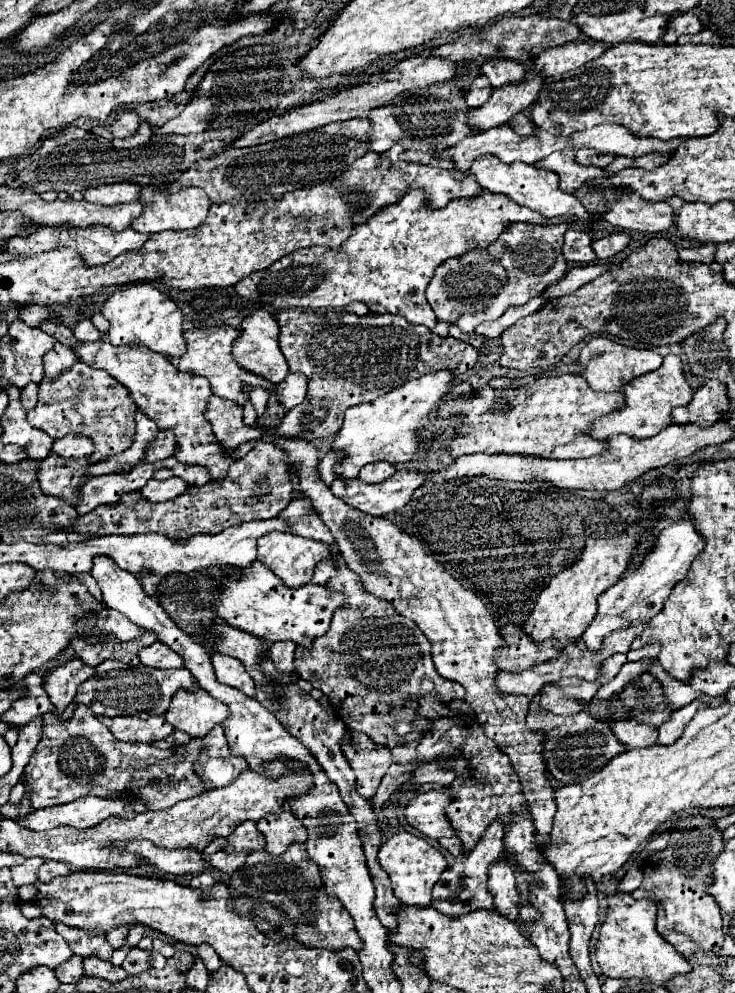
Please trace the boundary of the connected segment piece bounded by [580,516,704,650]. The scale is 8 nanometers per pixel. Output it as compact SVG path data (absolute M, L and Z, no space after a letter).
M688 516L664 528L654 540L654 546L644 556L644 560L636 568L630 568L624 574L624 578L620 578L616 584L612 584L606 592L598 596L598 612L594 620L590 622L590 628L586 628L586 632L580 638L586 644L586 648L600 650L600 644L604 642L604 638L612 634L614 630L620 630L630 624L644 622L656 616L662 608L662 602L668 598L672 586L684 580L692 560L702 548L704 548L704 538L696 532L696 526L692 524L692 520L688 520Z

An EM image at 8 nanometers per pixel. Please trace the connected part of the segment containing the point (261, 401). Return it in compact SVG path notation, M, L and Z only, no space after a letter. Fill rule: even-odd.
M254 388L250 392L250 402L254 404L254 408L260 408L262 410L268 404L268 392L264 388Z

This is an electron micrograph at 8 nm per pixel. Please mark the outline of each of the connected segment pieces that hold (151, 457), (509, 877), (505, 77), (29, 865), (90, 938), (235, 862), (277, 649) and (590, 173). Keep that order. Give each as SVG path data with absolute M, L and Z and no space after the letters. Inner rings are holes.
M160 432L158 434L158 438L152 442L152 444L148 444L148 448L146 448L146 462L158 462L158 460L164 460L164 458L168 458L168 456L172 456L174 454L174 448L176 448L176 438L174 438L174 434L172 432Z
M498 862L492 864L488 870L488 890L494 894L494 906L500 910L502 916L520 922L516 918L516 908L518 908L518 892L516 892L516 882L514 882L514 868L512 864Z
M490 58L482 64L482 74L488 76L492 88L500 88L504 84L520 82L526 76L526 68L520 62L514 60L502 60L502 58Z
M28 858L24 864L12 866L10 870L12 870L12 880L14 880L14 884L16 884L18 888L24 886L24 884L34 884L34 882L38 880L36 872L38 872L38 868L40 868L42 864L44 864L42 858Z
M56 924L56 932L78 956L98 956L100 960L112 958L112 946L98 932L84 932L82 928L68 928L66 924Z
M218 850L212 856L204 856L204 860L208 860L210 866L220 868L226 874L232 874L232 872L236 872L236 868L244 866L244 860L248 858L248 854L250 852L224 852L224 850Z
M288 640L284 642L274 642L269 648L269 657L272 658L275 667L280 672L296 672L294 669L295 649L297 644Z
M571 149L553 152L550 156L536 162L534 166L556 172L560 176L560 190L568 194L574 194L576 190L580 190L580 186L604 176L606 172L596 166L580 166L575 161L574 151Z

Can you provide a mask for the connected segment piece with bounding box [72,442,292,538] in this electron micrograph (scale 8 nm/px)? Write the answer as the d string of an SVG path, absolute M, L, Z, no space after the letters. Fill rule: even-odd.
M256 442L256 446L228 472L228 486L222 482L208 482L204 486L192 486L176 500L164 504L146 502L140 492L130 492L130 500L120 500L116 506L98 506L96 510L78 516L76 524L72 524L74 532L94 534L94 536L108 536L108 534L164 534L168 538L188 538L194 534L218 534L224 528L244 524L250 520L266 520L282 512L288 502L292 500L292 484L288 478L288 464L286 456L280 448L268 442ZM266 504L266 508L256 506Z

